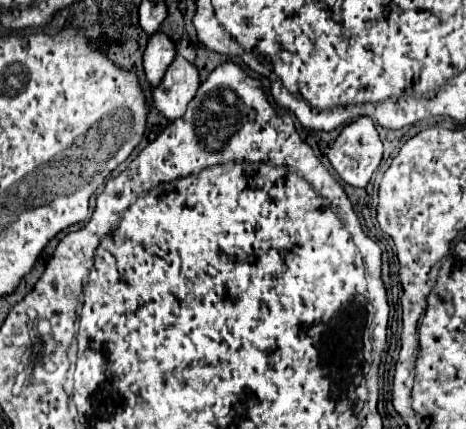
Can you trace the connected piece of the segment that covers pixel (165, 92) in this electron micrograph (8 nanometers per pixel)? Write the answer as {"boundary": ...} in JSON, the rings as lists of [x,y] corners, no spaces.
{"boundary":[[[175,57],[161,83],[153,89],[155,107],[167,117],[177,119],[185,113],[187,103],[199,87],[199,71],[185,57]]]}

